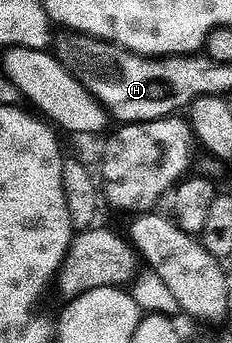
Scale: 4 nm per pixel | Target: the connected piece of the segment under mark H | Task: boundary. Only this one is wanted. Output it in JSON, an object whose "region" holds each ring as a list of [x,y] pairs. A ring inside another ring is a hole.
{"region":[[[62,32],[59,38],[57,35],[52,46],[56,57],[88,88],[91,99],[97,105],[99,102],[118,122],[158,122],[177,110],[185,111],[208,93],[208,62],[202,56],[142,58],[99,38],[73,32]]]}

